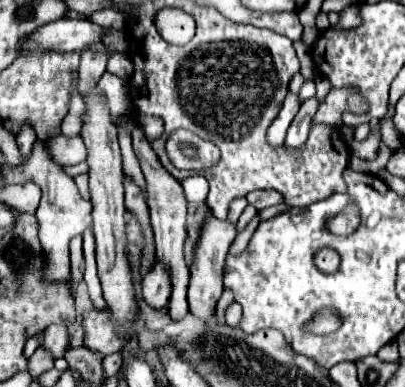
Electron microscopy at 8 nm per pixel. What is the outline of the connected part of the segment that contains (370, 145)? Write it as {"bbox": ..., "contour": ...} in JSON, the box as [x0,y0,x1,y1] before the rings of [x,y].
{"bbox":[351,131,379,161],"contour":[[[379,131],[369,135],[363,143],[353,143],[351,145],[353,149],[353,155],[361,157],[361,159],[367,159],[367,161],[373,161],[377,159],[377,149],[379,149]]]}

